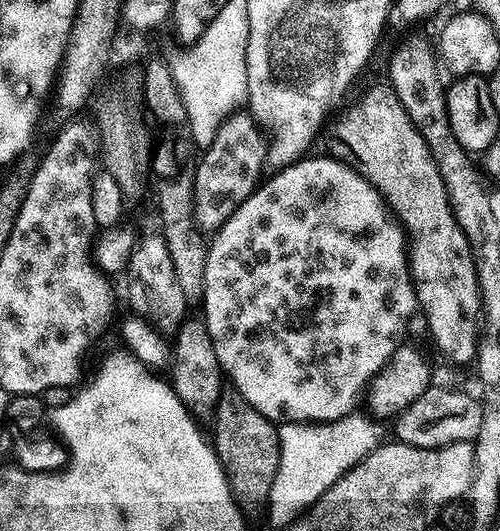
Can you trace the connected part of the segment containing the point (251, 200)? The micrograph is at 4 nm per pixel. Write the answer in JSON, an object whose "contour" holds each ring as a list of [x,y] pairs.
{"contour":[[[332,154],[325,156],[306,155],[285,168],[274,171],[269,181],[258,183],[253,193],[223,222],[223,226],[212,233],[205,254],[203,274],[203,298],[201,304],[205,312],[203,319],[214,343],[218,366],[227,377],[228,383],[259,414],[274,422],[320,422],[338,420],[349,415],[358,407],[369,383],[379,374],[379,370],[402,343],[409,322],[418,311],[417,295],[413,289],[413,279],[409,273],[409,250],[405,229],[397,222],[384,198],[367,178],[363,178],[350,164],[344,164]]]}

